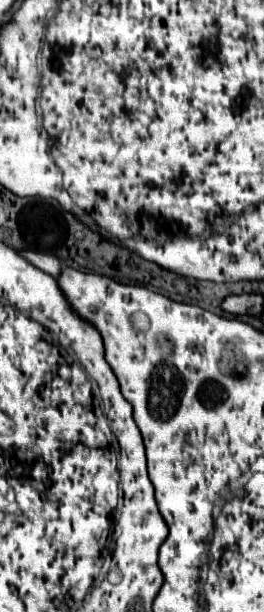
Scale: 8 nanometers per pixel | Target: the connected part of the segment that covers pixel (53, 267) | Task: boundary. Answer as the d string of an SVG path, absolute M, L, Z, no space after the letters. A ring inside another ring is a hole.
M20 252L20 254L22 254L32 266L44 270L44 272L50 274L50 276L58 276L58 272L60 272L60 262L58 262L54 256L42 254L42 252Z

